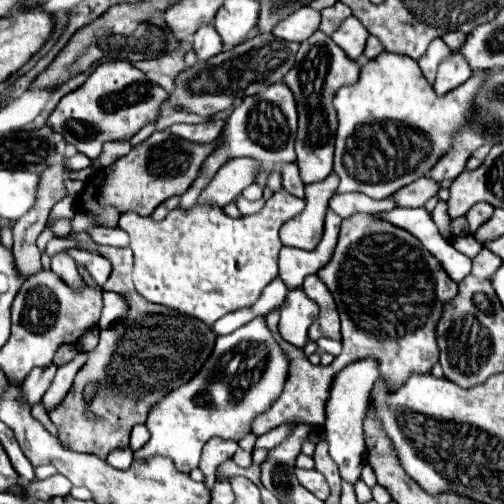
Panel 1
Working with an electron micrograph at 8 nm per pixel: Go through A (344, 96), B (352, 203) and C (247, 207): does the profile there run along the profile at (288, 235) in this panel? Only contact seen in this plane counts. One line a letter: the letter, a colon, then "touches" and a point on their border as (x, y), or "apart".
A: touches (338, 180)
B: touches (330, 199)
C: apart

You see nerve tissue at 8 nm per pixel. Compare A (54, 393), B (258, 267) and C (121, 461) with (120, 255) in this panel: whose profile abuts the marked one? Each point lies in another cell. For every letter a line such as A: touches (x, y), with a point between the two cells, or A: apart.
A: touches (71, 384)
B: touches (160, 303)
C: touches (115, 450)

